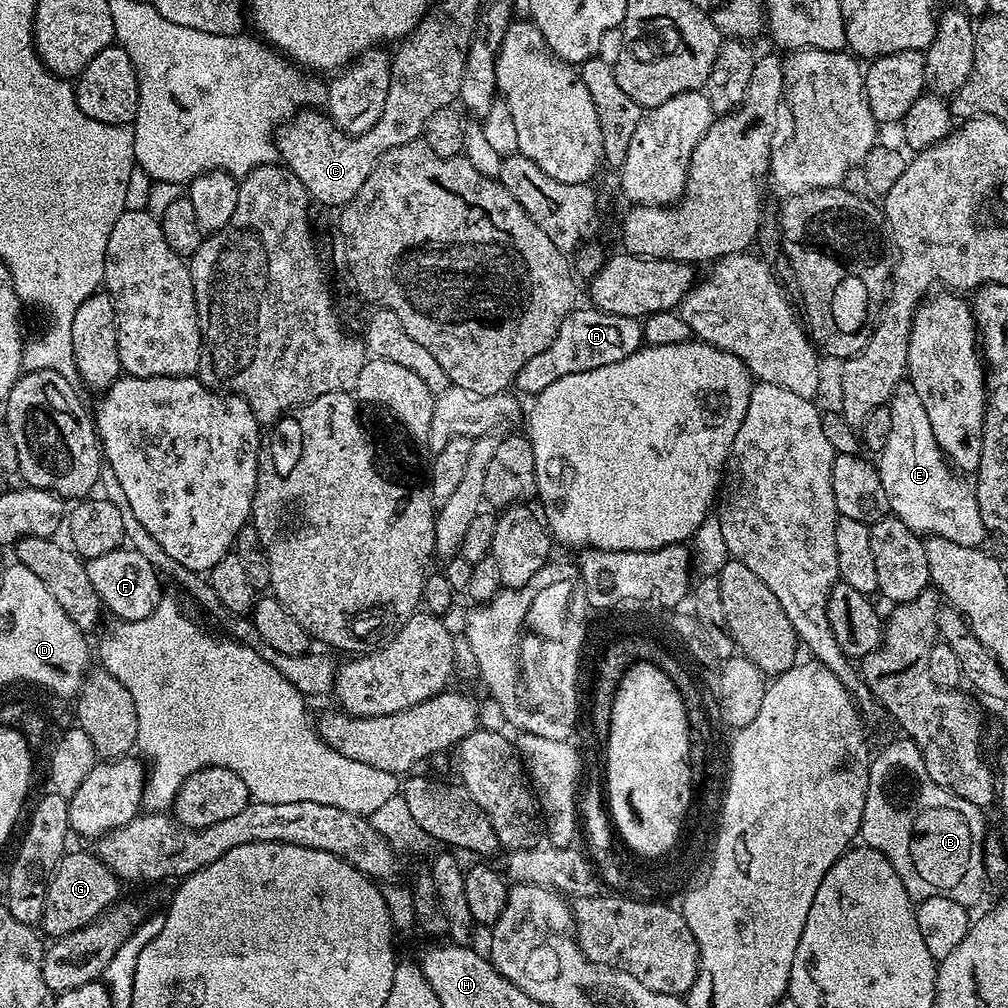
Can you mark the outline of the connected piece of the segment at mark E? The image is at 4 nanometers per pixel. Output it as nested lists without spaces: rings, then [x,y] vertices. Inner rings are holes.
[[[901,382],[896,385],[896,392],[886,406],[890,410],[890,435],[886,437],[886,446],[878,453],[878,469],[882,478],[882,490],[886,490],[889,513],[906,522],[906,526],[910,526],[910,530],[921,537],[941,536],[950,538],[950,542],[958,542],[958,546],[980,548],[984,536],[986,537],[986,529],[978,510],[978,498],[973,485],[963,484],[959,480],[961,477],[944,459],[944,451],[934,438],[934,426],[930,426],[930,418],[926,418],[926,406],[922,406],[922,398],[914,394],[912,384]]]

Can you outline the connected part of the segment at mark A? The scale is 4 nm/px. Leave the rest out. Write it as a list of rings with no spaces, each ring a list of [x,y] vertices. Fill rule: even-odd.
[[[577,306],[558,326],[554,342],[518,370],[515,391],[525,392],[528,398],[534,398],[546,390],[550,382],[558,382],[558,378],[566,378],[566,374],[582,374],[586,370],[598,370],[598,366],[610,366],[610,362],[622,362],[622,358],[630,358],[630,354],[637,352],[643,344],[644,330],[637,317],[601,312],[591,306]]]

